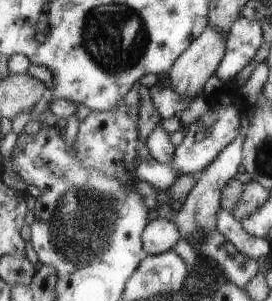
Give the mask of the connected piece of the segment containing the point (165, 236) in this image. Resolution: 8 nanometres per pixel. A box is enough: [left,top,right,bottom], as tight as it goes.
[141,217,180,256]

